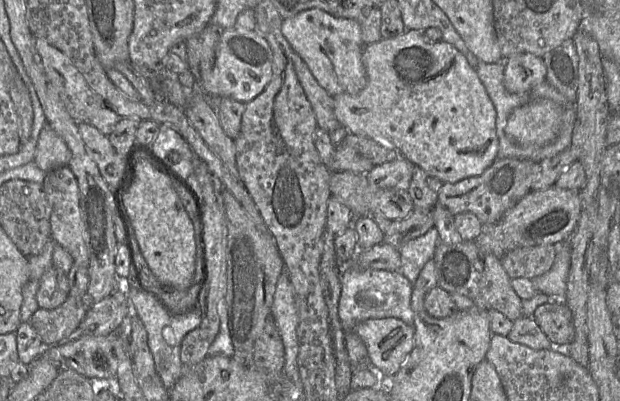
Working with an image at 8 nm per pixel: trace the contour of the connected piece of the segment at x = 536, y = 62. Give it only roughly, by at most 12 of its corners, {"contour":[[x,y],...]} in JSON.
{"contour":[[532,53],[504,61],[504,86],[526,93],[547,80],[543,58]]}

